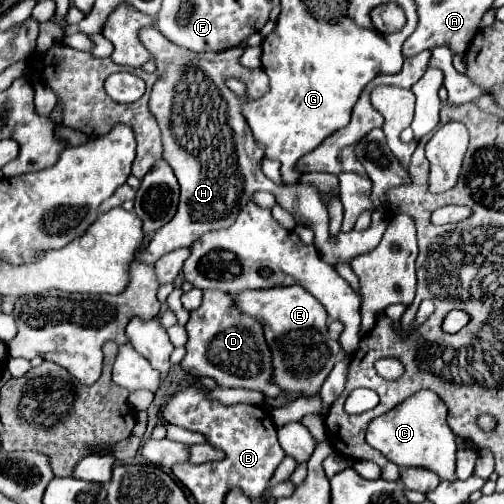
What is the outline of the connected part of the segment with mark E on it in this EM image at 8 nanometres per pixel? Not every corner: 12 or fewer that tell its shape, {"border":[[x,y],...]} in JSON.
{"border":[[304,287],[242,291],[260,319],[276,385],[320,391],[342,353]]}

